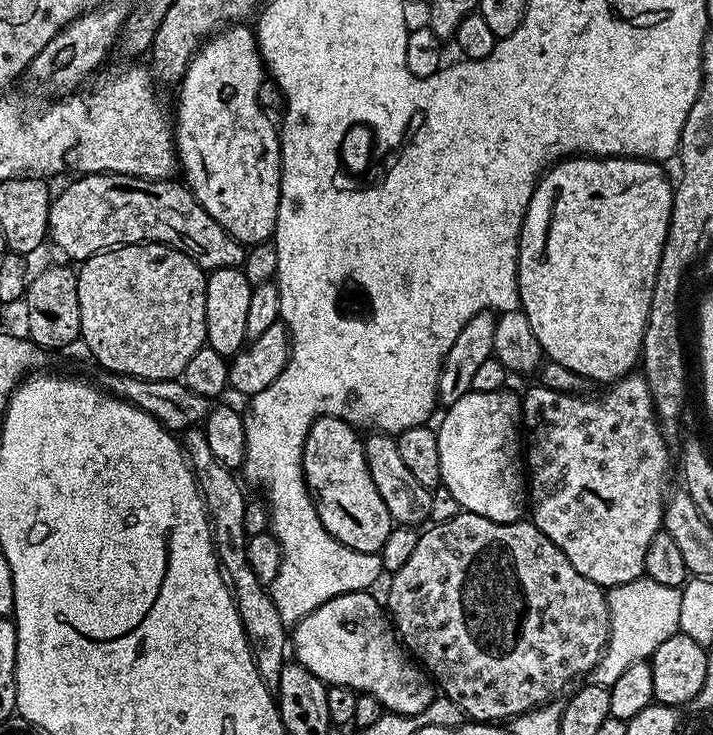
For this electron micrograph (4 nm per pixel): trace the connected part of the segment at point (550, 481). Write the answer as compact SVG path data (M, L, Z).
M629 374L620 377L611 385L612 388L605 396L597 400L587 400L583 394L571 392L555 392L552 389L534 386L528 393L522 396L522 424L526 432L526 468L530 473L530 520L535 524L566 558L570 558L570 566L578 570L590 582L600 585L607 590L634 582L644 576L644 563L646 562L646 550L650 547L650 538L654 538L656 532L661 531L664 522L664 501L666 499L666 487L664 483L668 480L668 444L663 432L660 431L660 422L656 418L656 407L650 394L650 386L642 374Z

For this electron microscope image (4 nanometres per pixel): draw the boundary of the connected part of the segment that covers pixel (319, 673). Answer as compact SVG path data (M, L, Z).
M365 590L330 598L330 602L318 606L318 610L306 614L306 618L299 620L290 632L290 648L294 653L295 663L306 666L310 674L314 674L329 686L337 684L352 688L357 694L378 698L378 702L382 702L388 712L397 712L399 716L413 716L426 710L426 706L430 706L430 702L438 695L437 689L433 681L410 659L381 601L379 604L372 594L371 591Z

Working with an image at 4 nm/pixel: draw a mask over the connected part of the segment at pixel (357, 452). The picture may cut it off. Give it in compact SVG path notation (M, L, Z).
M319 416L310 426L304 443L302 463L304 463L304 483L316 503L318 518L322 526L338 542L356 552L379 553L380 547L390 538L390 530L394 527L390 518L390 510L386 510L386 502L382 502L382 494L378 494L378 486L374 486L374 478L370 478L370 470L364 457L364 442L353 425L342 418Z

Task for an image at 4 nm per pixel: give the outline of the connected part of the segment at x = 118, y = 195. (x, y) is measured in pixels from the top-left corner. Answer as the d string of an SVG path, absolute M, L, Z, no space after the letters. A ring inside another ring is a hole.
M93 172L81 175L80 180L68 184L60 193L55 193L48 211L48 234L51 243L56 243L75 262L89 260L94 254L118 248L121 244L165 244L177 248L191 258L197 266L205 270L214 268L238 268L245 261L245 245L239 244L233 236L194 199L183 183L175 179L143 180L137 176L114 174L113 172Z

